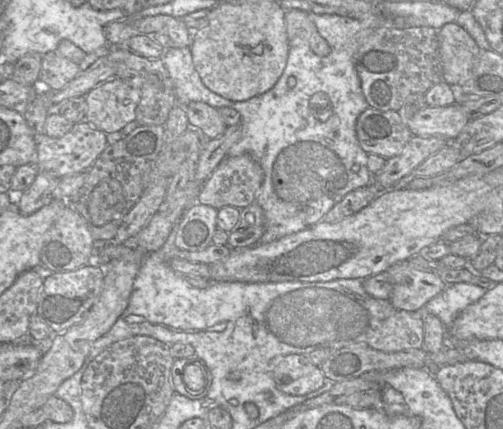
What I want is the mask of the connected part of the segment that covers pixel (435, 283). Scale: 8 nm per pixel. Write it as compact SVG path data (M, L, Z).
M407 260L393 264L386 272L393 285L388 300L396 310L417 311L447 287L439 276L417 270Z

